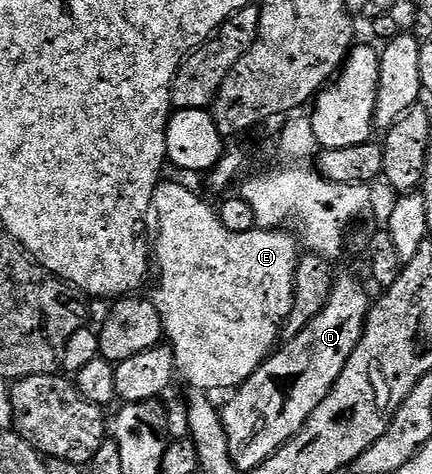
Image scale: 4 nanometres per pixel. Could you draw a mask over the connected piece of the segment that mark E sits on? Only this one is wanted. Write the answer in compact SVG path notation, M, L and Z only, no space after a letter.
M159 182L152 206L157 215L159 211L159 237L153 245L154 262L155 259L159 262L159 288L153 294L153 302L157 305L157 313L161 313L166 342L175 353L176 372L188 383L188 388L196 391L212 393L237 389L280 342L283 324L293 309L300 244L287 229L225 229L218 210L179 183Z

